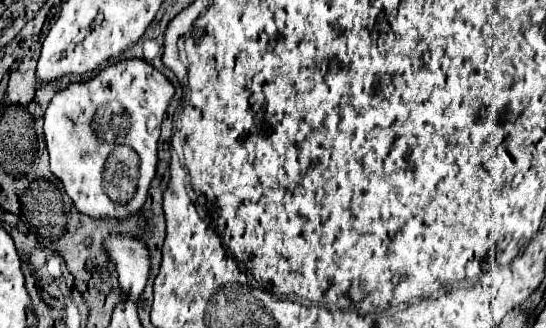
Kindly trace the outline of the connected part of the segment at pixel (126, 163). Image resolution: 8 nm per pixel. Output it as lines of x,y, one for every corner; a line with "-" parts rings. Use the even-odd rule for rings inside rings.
137,58
113,64
113,66
105,68
103,72
99,72
93,80
69,84
67,88
63,88
61,92
55,94
55,98
51,100
51,104
43,116
51,172
61,181
65,192
69,194
69,198
73,200
75,208
81,214
91,216
95,220
102,218
123,220
141,210
141,206
147,200
147,190
151,186
151,180
153,180
155,168
157,168
159,124
165,116
165,110
167,110
173,94
175,94
173,84
151,64
147,64
145,60
137,60
-
109,142
117,142
117,144
125,144
125,146
133,148
139,154
139,158
133,150
127,150
125,146
115,146
109,154

